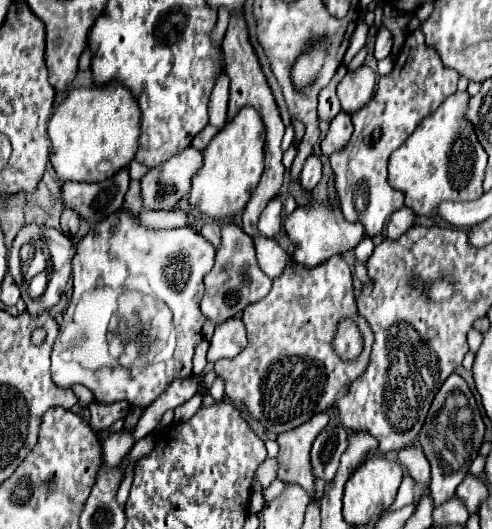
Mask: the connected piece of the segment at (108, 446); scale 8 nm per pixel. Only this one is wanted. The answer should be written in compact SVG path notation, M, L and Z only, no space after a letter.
M113 432L103 440L101 446L101 454L103 454L103 462L107 466L117 466L121 458L125 458L125 454L129 452L129 448L133 446L133 436L131 432Z

